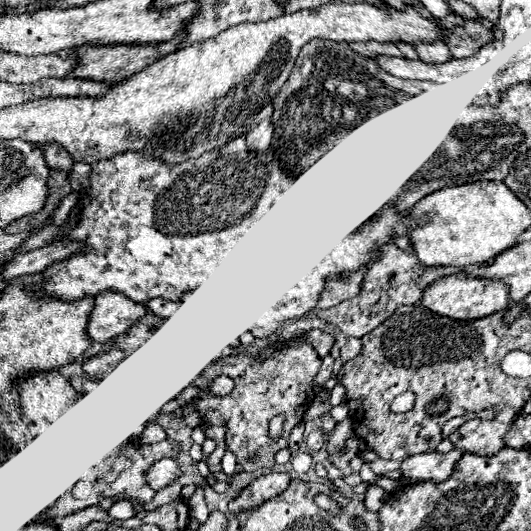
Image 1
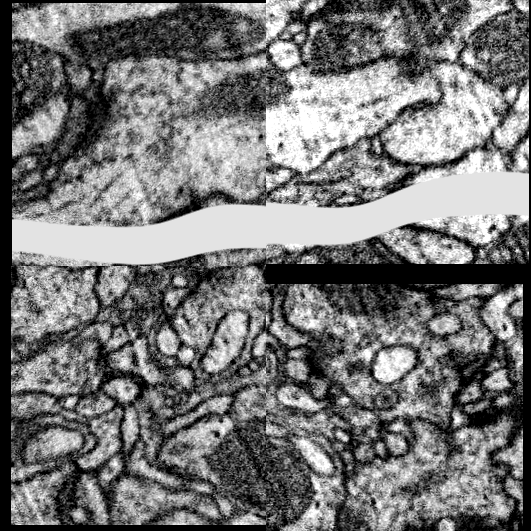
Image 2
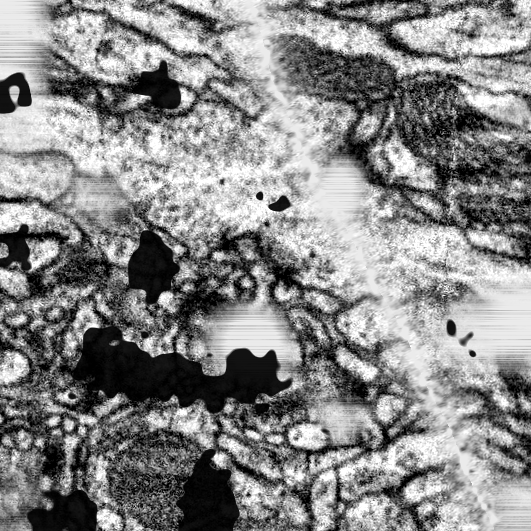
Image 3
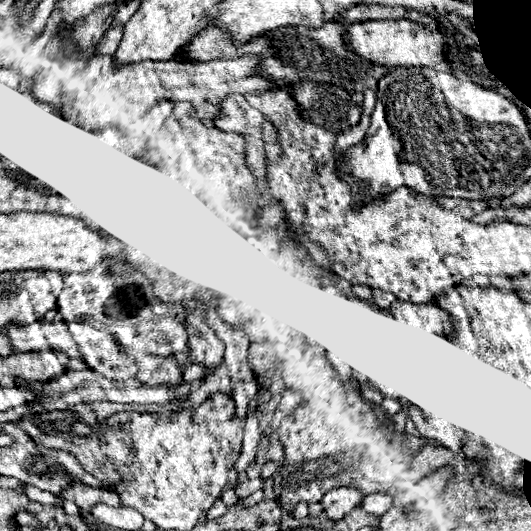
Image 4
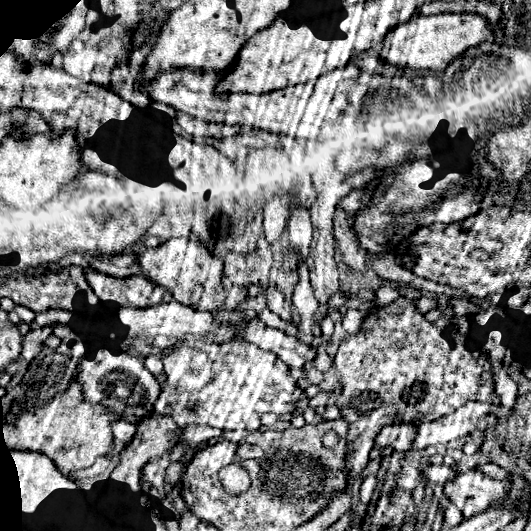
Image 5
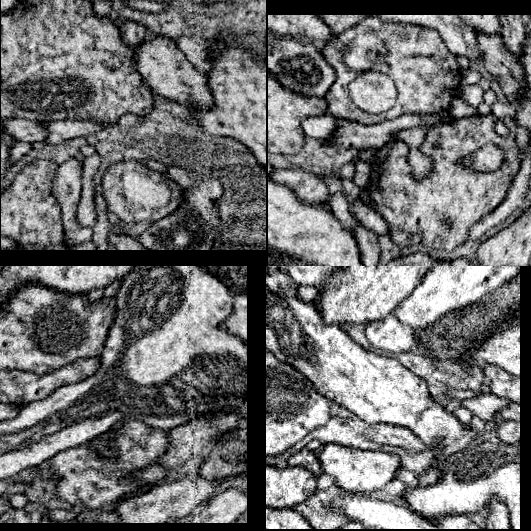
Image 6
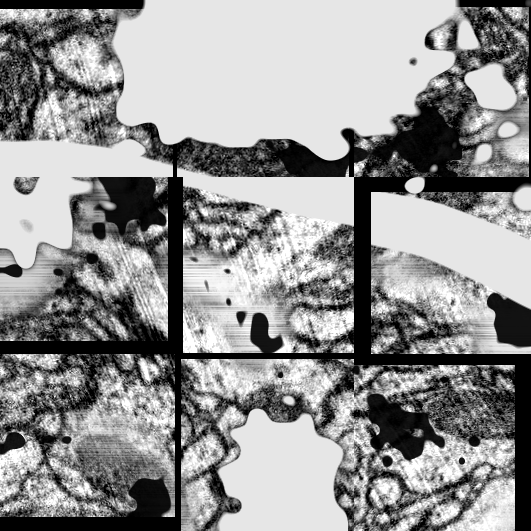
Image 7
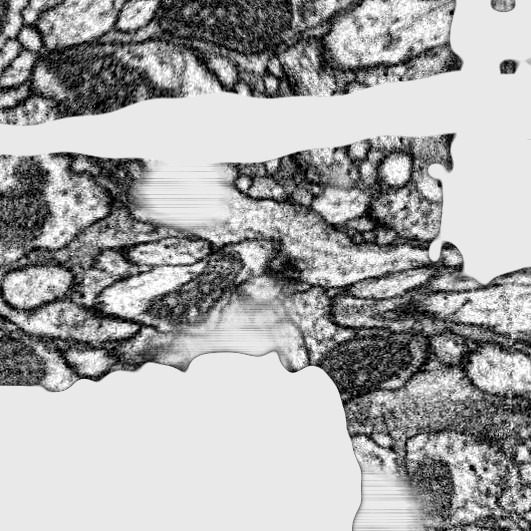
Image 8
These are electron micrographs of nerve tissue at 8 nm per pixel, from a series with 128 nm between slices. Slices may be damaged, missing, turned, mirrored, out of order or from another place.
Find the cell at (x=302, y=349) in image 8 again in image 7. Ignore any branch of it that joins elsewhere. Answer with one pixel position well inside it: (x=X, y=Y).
(x=206, y=453)

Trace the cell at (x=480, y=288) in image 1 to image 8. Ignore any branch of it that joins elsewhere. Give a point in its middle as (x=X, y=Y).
(x=25, y=289)

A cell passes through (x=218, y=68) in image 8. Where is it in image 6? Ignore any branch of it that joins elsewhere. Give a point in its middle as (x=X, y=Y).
(x=487, y=406)

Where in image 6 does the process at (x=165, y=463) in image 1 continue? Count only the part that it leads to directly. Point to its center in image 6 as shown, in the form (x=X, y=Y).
(x=23, y=130)

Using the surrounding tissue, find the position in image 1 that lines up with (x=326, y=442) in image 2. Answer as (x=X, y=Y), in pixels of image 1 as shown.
(x=369, y=499)

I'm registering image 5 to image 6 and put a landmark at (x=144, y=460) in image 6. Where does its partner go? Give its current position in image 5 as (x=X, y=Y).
(x=507, y=243)

